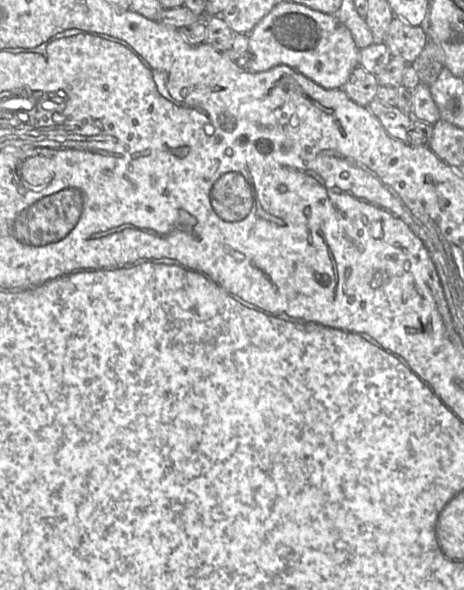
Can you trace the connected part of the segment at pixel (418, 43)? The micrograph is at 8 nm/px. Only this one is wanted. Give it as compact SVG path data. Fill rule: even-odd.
M395 17L389 26L384 43L389 48L392 57L414 64L429 39L428 33L422 27L413 27Z

